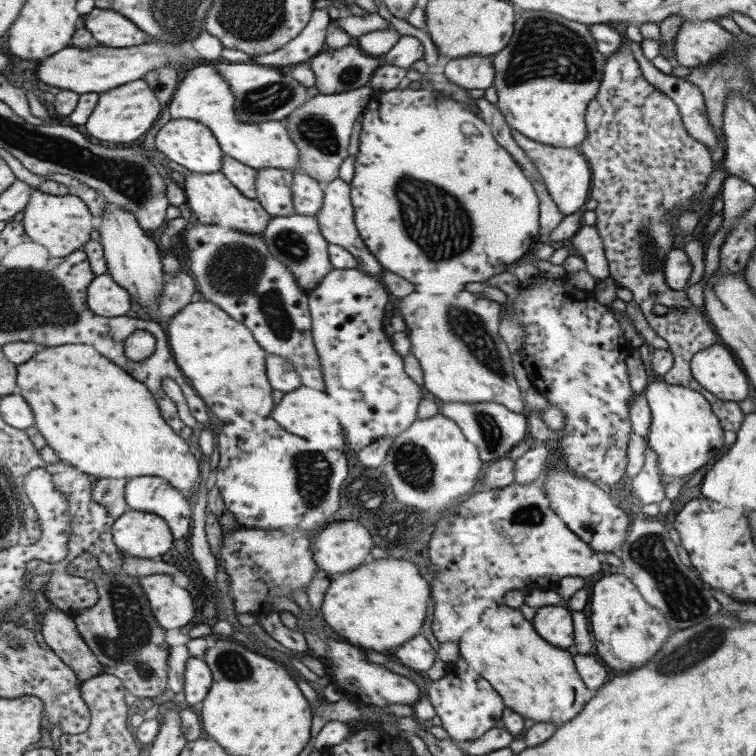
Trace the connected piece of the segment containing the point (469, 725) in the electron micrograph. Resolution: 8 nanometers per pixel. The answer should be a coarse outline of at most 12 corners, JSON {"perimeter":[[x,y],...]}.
{"perimeter":[[463,657],[427,685],[450,738],[500,725],[501,694]]}

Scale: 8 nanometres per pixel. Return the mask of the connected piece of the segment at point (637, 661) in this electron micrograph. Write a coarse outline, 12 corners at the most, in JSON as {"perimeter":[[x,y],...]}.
{"perimeter":[[619,572],[594,583],[590,631],[615,672],[673,634]]}

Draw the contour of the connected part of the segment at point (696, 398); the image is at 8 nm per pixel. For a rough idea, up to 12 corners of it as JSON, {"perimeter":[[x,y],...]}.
{"perimeter":[[649,379],[646,434],[666,480],[723,454],[697,391]]}

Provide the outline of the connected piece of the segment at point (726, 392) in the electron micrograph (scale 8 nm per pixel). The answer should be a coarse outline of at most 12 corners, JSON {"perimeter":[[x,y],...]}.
{"perimeter":[[722,343],[693,354],[690,373],[707,392],[739,402],[744,371]]}

